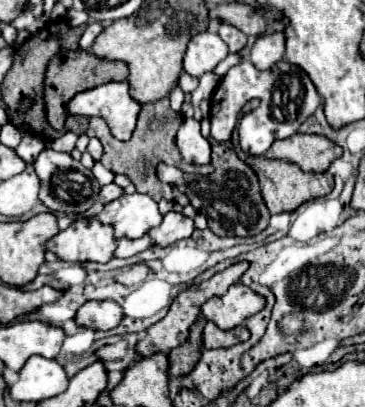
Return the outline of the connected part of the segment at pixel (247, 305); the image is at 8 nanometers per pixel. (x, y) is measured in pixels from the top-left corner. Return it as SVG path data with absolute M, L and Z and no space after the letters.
M234 283L226 291L226 295L210 297L200 307L200 313L208 321L216 323L220 329L234 329L242 325L248 317L256 315L262 307L264 307L264 297L260 297L242 283Z

